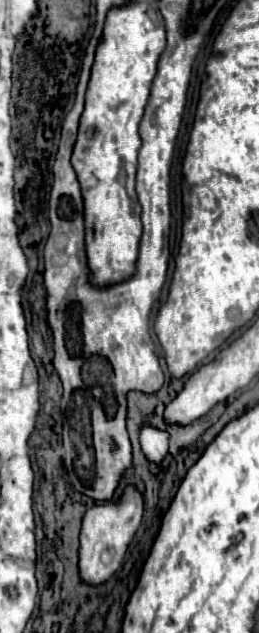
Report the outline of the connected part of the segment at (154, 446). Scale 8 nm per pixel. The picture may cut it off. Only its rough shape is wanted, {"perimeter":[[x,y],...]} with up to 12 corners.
{"perimeter":[[153,427],[141,431],[141,449],[149,461],[161,463],[169,435]]}

